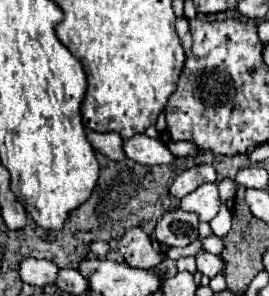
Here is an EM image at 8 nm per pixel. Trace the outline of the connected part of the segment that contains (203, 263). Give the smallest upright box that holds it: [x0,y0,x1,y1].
[197,250,225,278]

